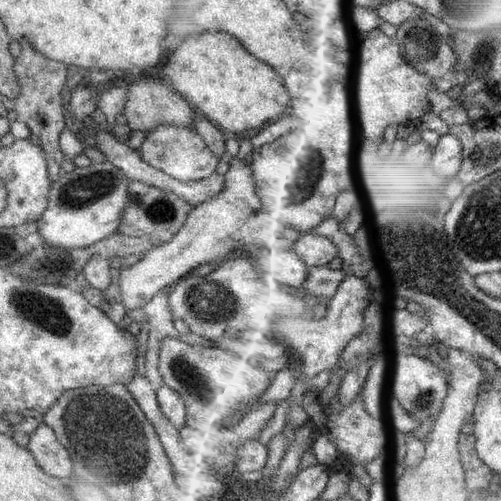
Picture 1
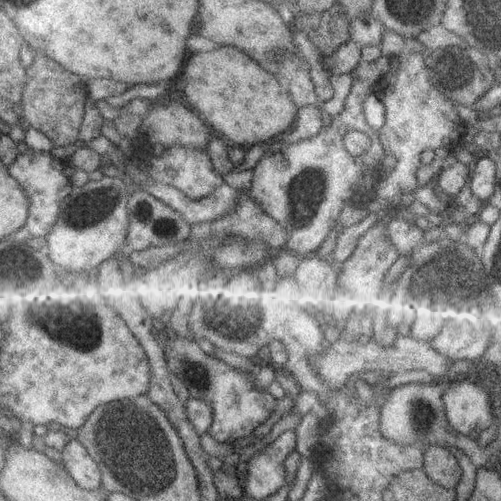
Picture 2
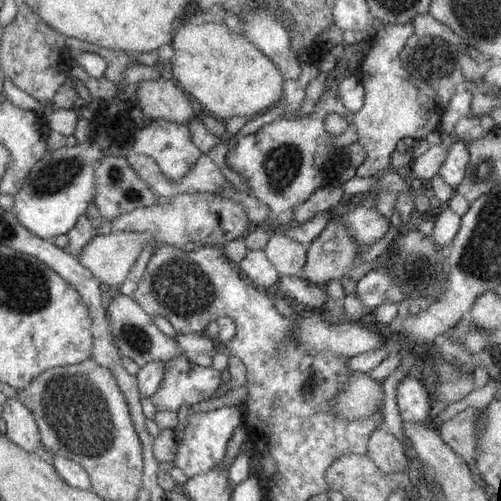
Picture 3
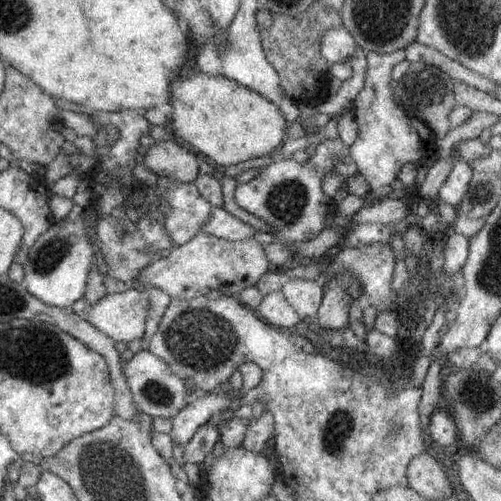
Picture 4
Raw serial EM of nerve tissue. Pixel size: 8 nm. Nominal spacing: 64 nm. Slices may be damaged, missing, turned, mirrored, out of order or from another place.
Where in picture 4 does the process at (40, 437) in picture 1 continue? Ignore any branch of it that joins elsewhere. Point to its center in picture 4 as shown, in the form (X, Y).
(54, 497)

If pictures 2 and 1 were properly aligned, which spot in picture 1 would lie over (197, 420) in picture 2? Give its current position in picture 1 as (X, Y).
(172, 408)

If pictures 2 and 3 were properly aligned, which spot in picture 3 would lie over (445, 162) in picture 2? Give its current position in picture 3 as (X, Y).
(423, 149)

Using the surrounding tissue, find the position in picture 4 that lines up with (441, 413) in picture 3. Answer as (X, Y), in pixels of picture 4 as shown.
(475, 434)

